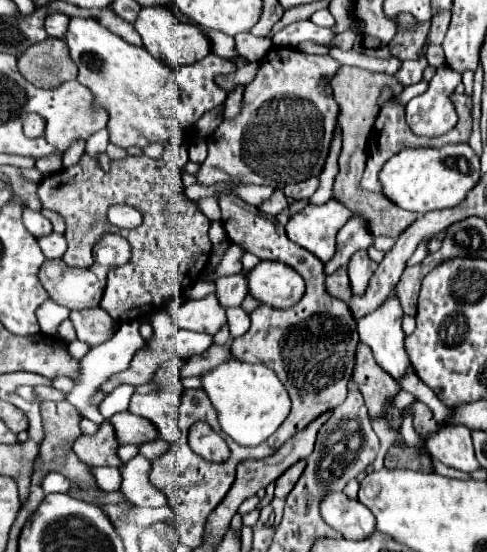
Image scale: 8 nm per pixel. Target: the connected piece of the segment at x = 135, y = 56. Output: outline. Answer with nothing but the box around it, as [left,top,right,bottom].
[65,17,237,149]

